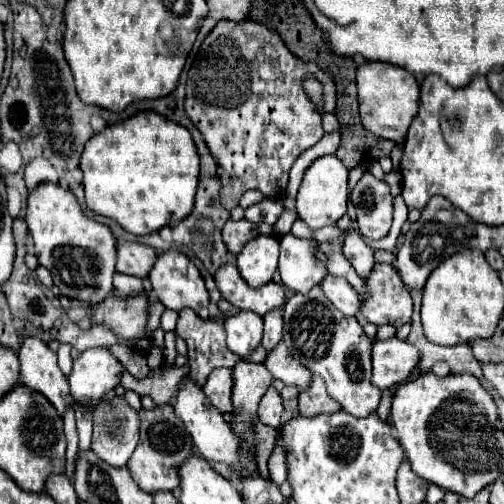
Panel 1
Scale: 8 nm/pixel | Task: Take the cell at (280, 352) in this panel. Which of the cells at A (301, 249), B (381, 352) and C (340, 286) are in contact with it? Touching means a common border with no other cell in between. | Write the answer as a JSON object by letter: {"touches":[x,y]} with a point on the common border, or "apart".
{"A":"apart","B":"apart","C":"apart"}

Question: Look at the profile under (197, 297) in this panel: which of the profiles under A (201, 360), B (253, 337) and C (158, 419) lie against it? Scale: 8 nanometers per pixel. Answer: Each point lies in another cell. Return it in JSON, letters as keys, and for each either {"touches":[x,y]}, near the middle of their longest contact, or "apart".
{"A":{"touches":[194,312]},"B":"apart","C":"apart"}

